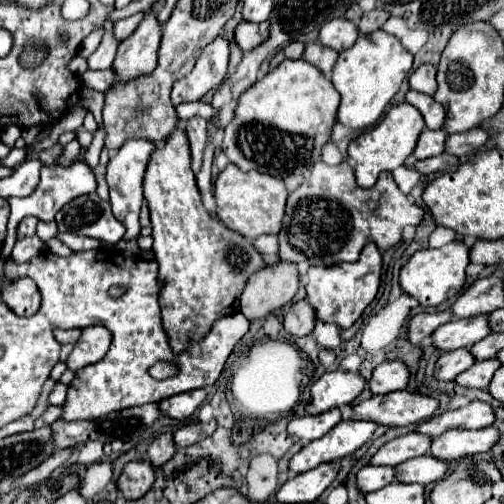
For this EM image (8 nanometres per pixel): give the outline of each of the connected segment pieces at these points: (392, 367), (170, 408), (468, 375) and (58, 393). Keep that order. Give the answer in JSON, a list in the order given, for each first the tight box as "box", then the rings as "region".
[{"box":[370,361,408,395],"region":[[[386,361],[386,363],[380,363],[374,371],[372,371],[372,377],[370,377],[370,391],[374,395],[386,395],[390,391],[400,391],[400,389],[406,389],[408,385],[408,367],[400,361]]]},{"box":[160,389,206,419],"region":[[[194,389],[190,393],[178,393],[174,397],[166,397],[166,401],[160,401],[160,409],[168,417],[186,419],[196,411],[196,407],[204,399],[206,399],[206,389]]]},{"box":[454,359,500,389],"region":[[[486,359],[482,363],[474,363],[470,369],[466,369],[462,375],[458,375],[454,381],[460,387],[468,387],[468,389],[486,389],[492,375],[496,373],[496,369],[500,367],[500,363],[496,359]]]},{"box":[50,383,68,405],"region":[[[58,383],[56,387],[54,387],[54,391],[52,391],[52,395],[50,395],[50,403],[52,405],[64,405],[64,401],[66,401],[66,393],[68,393],[68,387],[66,385],[62,385],[62,383]]]}]

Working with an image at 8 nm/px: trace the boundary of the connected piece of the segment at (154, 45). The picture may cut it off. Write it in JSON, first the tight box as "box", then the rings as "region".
{"box":[114,11,160,81],"region":[[[146,11],[136,31],[126,37],[116,53],[114,69],[118,73],[118,81],[130,81],[140,75],[150,73],[156,67],[158,47],[160,47],[160,21],[152,11]]]}

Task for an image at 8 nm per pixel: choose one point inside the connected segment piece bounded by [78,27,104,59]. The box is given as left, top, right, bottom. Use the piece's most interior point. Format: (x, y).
(89, 45)

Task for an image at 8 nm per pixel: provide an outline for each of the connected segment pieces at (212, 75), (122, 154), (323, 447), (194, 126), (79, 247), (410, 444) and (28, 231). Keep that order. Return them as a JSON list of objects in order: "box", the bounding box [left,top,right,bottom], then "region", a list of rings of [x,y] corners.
[{"box":[172,39,230,105],"region":[[[228,39],[210,43],[196,59],[191,74],[174,83],[172,103],[180,105],[186,101],[200,101],[210,89],[222,85],[228,73],[228,57],[230,57]]]},{"box":[106,139,154,239],"region":[[[130,139],[126,141],[120,149],[116,149],[108,161],[108,171],[106,171],[106,183],[110,187],[110,205],[112,205],[112,213],[118,221],[124,223],[126,227],[126,235],[124,239],[138,239],[140,235],[140,207],[144,201],[142,195],[142,181],[144,181],[144,171],[148,165],[148,157],[154,151],[154,143],[146,141],[146,139]]]},{"box":[290,421,376,473],"region":[[[340,421],[324,437],[308,443],[290,459],[290,473],[304,473],[320,463],[340,461],[360,449],[374,433],[376,423],[370,421]]]},{"box":[184,117,208,173],"region":[[[194,117],[194,119],[184,123],[184,131],[186,131],[188,139],[190,139],[192,171],[194,173],[198,173],[200,167],[202,167],[202,155],[204,155],[204,147],[206,147],[206,141],[208,141],[206,129],[208,129],[208,121],[202,119],[202,117]]]},{"box":[56,233,100,251],"region":[[[56,233],[56,237],[68,245],[72,251],[86,251],[86,249],[94,249],[94,247],[100,247],[98,241],[90,239],[90,237],[78,237],[78,235],[72,235],[72,233]]]},{"box":[370,431,430,467],"region":[[[412,431],[408,435],[402,435],[402,437],[388,441],[384,447],[380,447],[378,453],[370,459],[370,465],[396,467],[398,463],[404,463],[412,457],[426,455],[428,449],[430,449],[430,437]]]},{"box":[18,217,38,239],"region":[[[24,217],[24,219],[20,221],[20,225],[18,225],[18,237],[22,239],[22,237],[34,235],[34,233],[36,233],[36,223],[38,223],[36,217]]]}]

